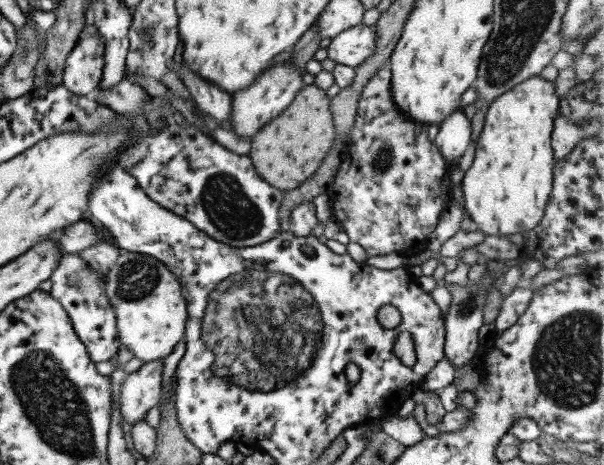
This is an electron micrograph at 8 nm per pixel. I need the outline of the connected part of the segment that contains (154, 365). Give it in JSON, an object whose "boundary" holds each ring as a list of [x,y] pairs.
{"boundary":[[[161,360],[143,362],[136,372],[127,374],[118,395],[120,420],[129,429],[132,423],[144,419],[151,409],[158,405],[161,391]]]}

